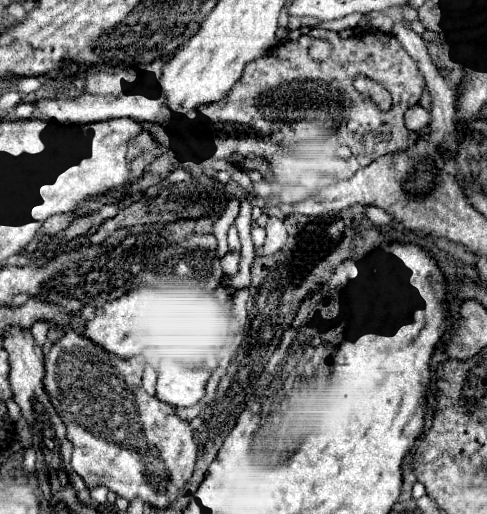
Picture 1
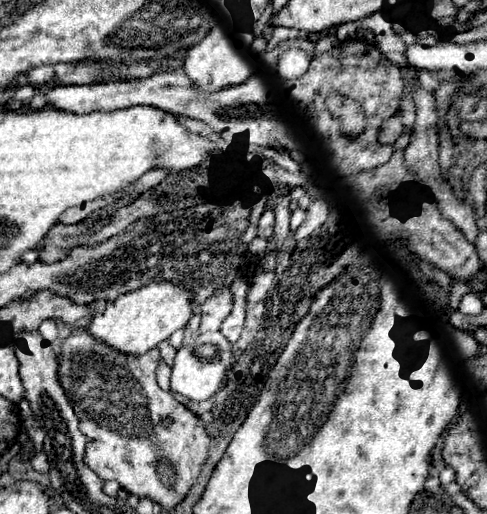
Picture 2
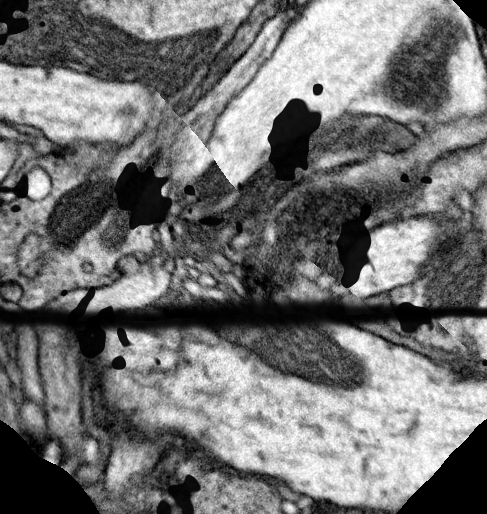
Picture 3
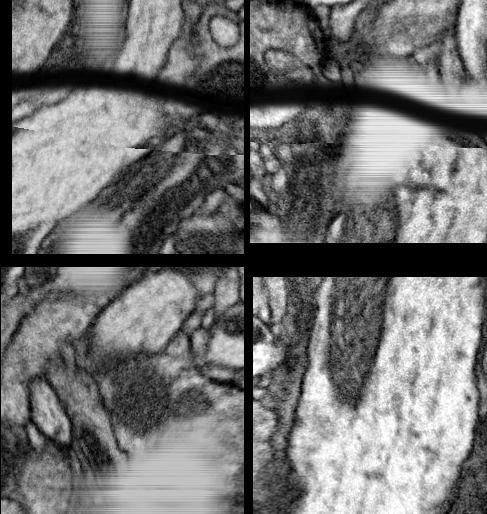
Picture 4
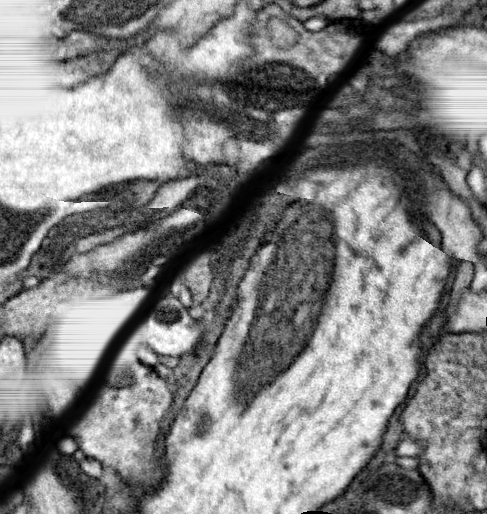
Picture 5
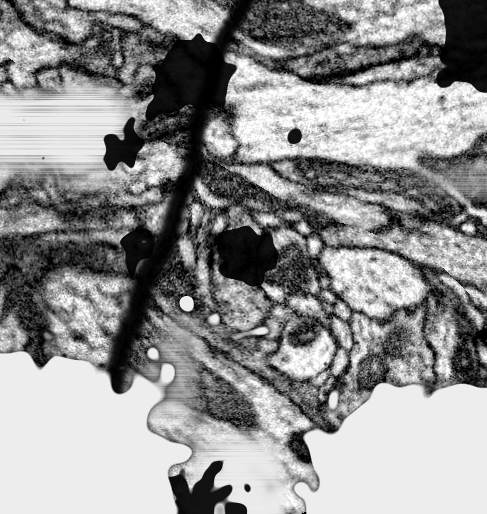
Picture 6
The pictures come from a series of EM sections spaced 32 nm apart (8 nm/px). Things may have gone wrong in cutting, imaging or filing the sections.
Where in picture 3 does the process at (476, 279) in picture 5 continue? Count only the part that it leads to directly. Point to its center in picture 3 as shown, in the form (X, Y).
(91, 452)

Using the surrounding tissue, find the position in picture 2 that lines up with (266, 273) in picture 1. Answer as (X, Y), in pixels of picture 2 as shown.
(294, 258)

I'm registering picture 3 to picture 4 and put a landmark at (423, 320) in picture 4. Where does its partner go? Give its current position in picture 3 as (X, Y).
(252, 407)

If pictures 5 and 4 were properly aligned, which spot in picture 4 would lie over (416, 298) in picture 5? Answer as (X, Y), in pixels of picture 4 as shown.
(484, 198)

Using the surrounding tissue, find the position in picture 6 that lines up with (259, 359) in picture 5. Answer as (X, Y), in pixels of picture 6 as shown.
(221, 400)

